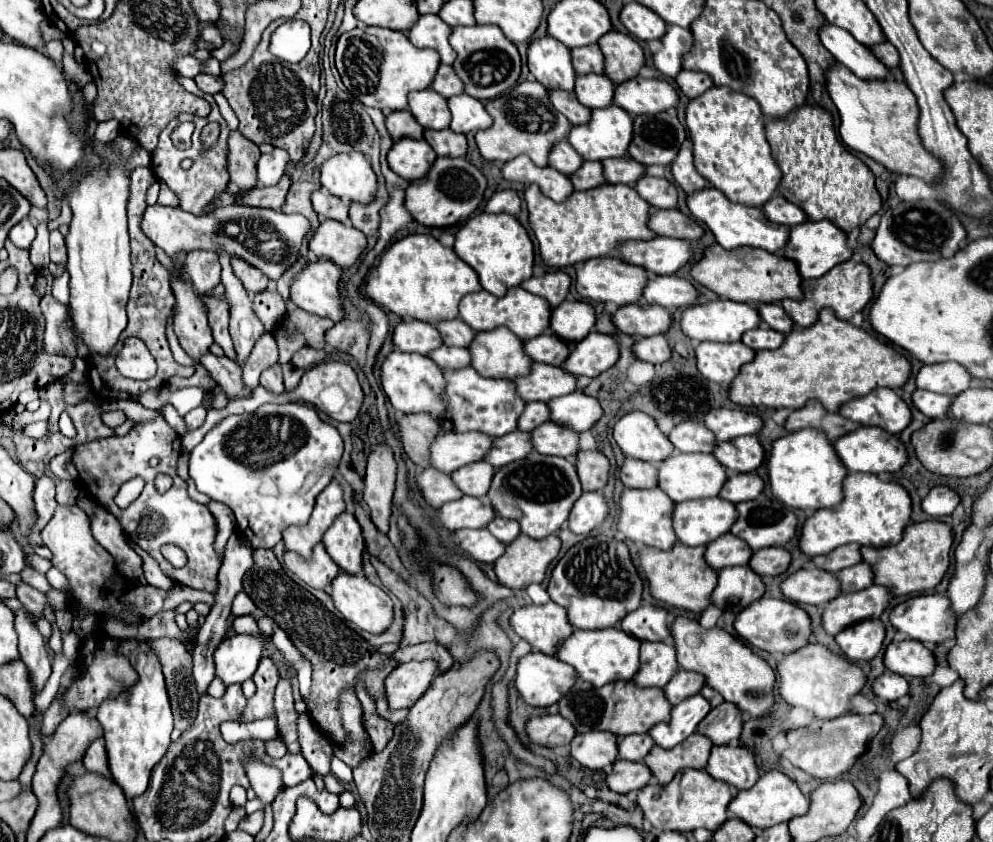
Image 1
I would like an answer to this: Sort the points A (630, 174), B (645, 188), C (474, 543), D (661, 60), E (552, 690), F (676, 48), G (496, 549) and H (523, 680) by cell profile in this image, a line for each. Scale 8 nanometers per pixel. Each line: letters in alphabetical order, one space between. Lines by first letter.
A
B
C G
D F
E H

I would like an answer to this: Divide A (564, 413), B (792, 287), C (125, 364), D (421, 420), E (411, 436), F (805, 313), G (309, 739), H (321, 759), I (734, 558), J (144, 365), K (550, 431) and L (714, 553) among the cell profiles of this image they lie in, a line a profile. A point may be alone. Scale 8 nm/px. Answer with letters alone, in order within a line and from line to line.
A
B
C J
D E
F
G H
I L
K

